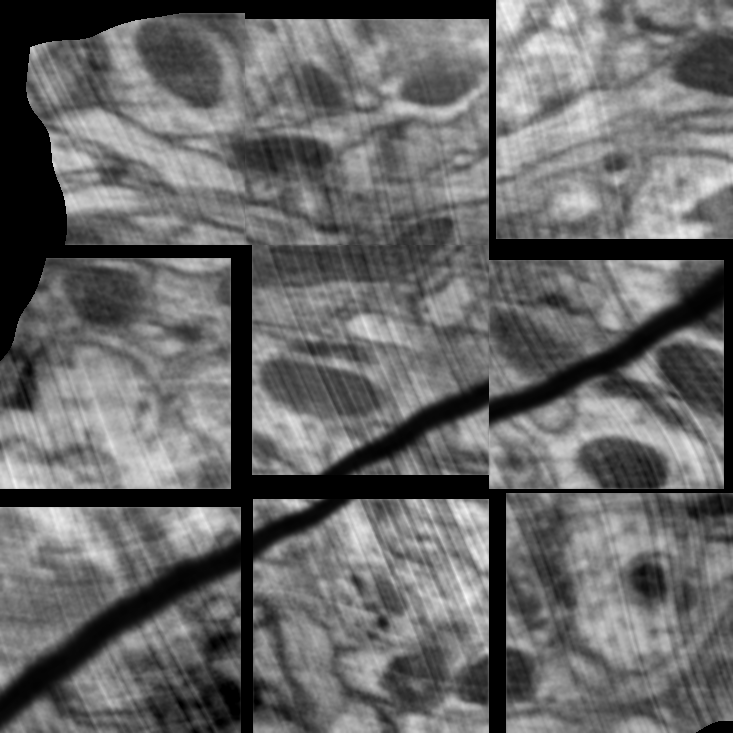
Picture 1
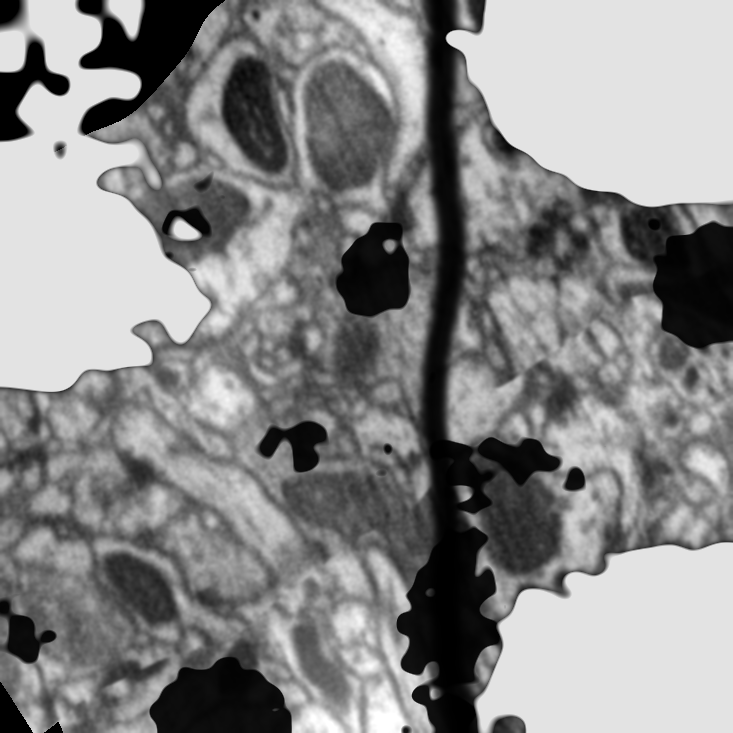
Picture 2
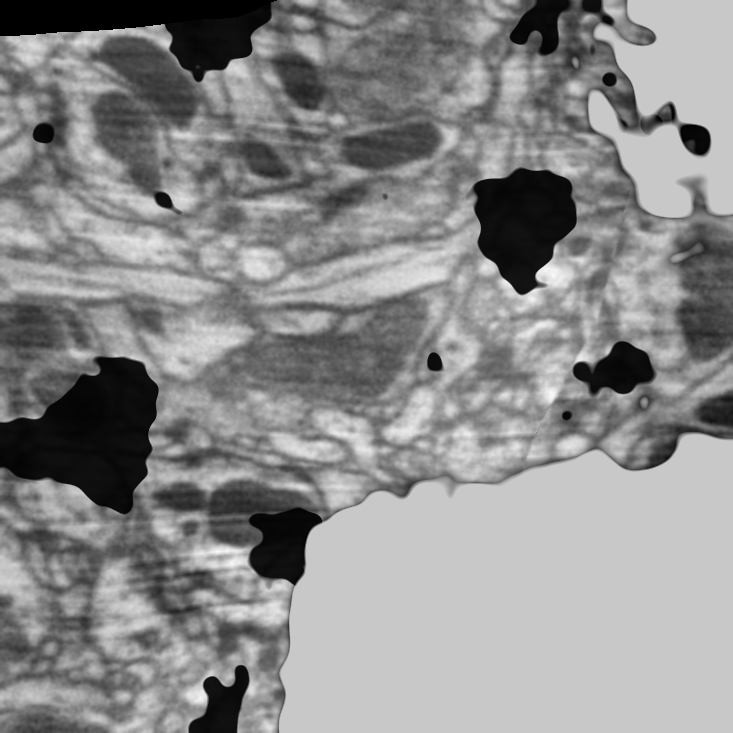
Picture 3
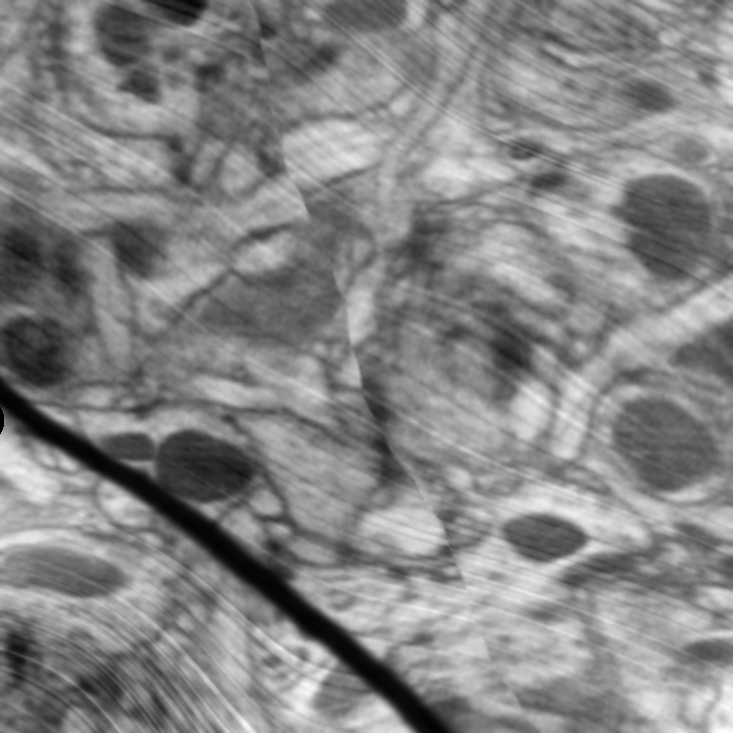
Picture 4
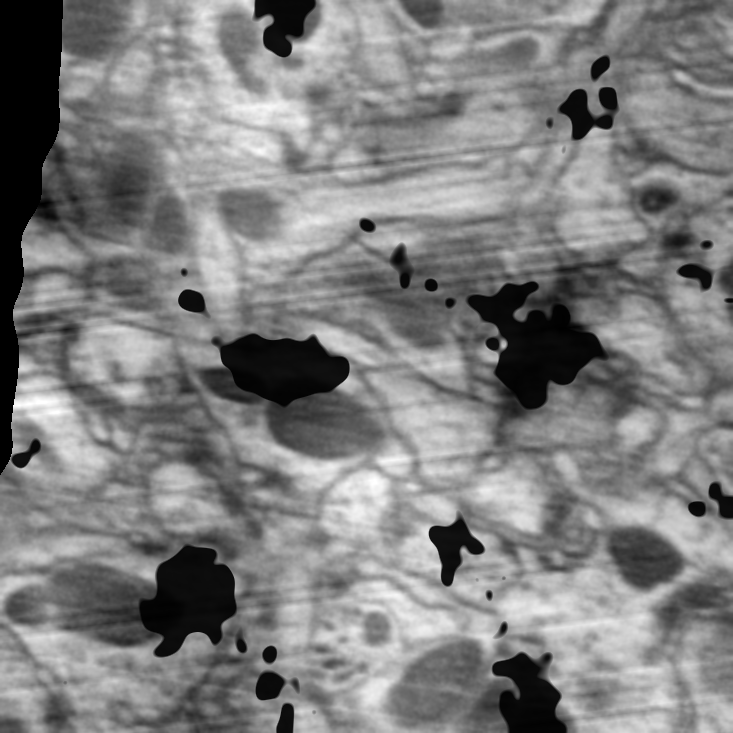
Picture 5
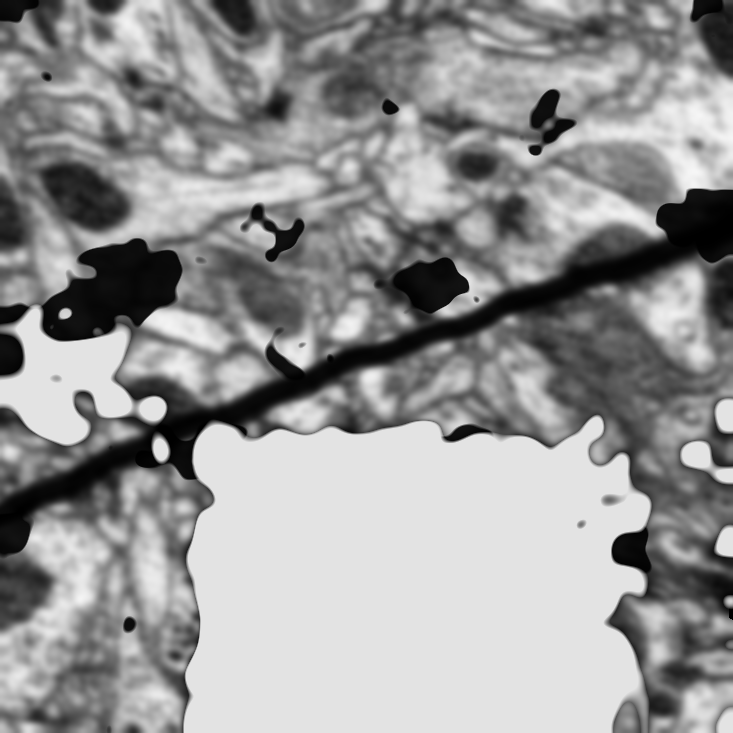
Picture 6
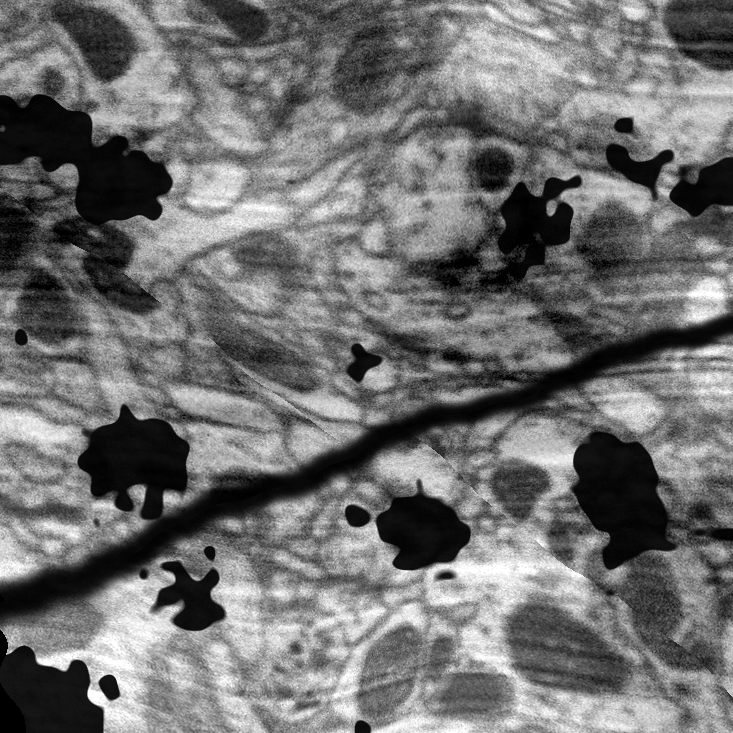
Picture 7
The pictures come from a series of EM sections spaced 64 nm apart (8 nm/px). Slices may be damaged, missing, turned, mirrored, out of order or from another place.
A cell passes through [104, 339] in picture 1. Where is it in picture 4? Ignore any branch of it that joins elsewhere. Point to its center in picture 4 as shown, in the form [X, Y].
[180, 471]

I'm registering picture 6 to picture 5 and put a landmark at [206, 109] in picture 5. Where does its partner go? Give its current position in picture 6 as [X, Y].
[19, 78]

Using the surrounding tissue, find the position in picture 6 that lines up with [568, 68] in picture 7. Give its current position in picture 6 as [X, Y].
[575, 83]

